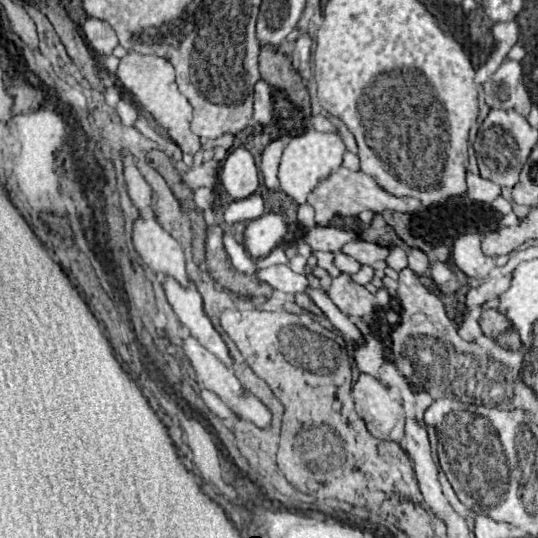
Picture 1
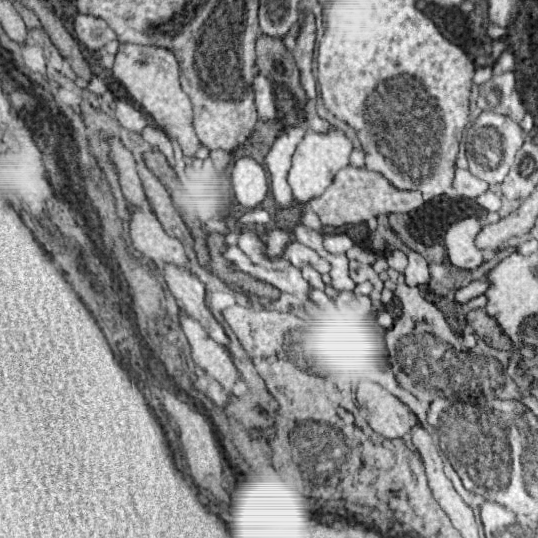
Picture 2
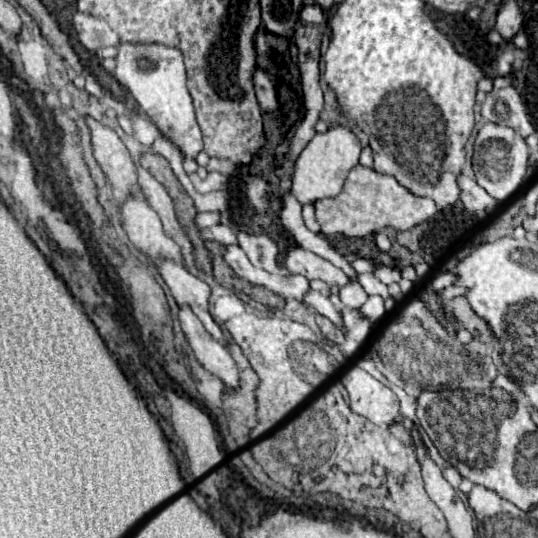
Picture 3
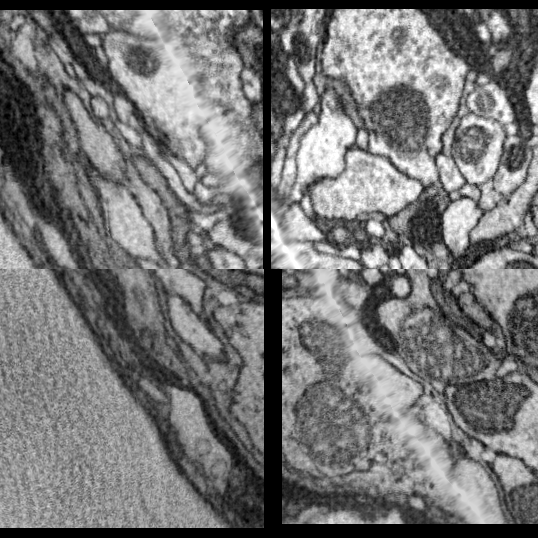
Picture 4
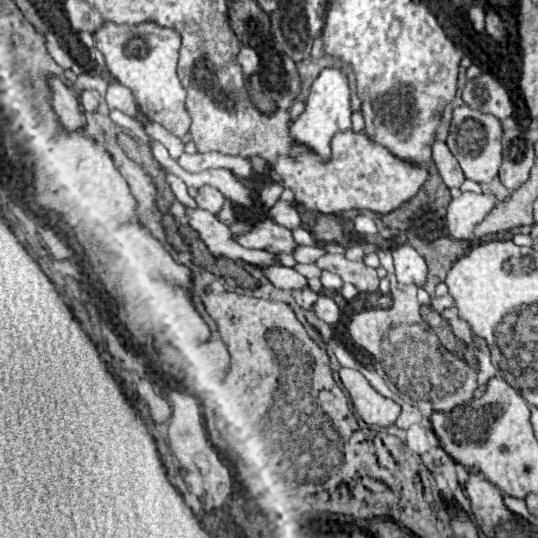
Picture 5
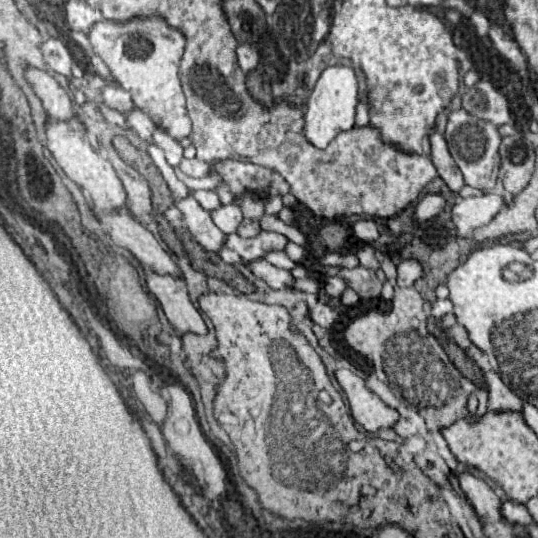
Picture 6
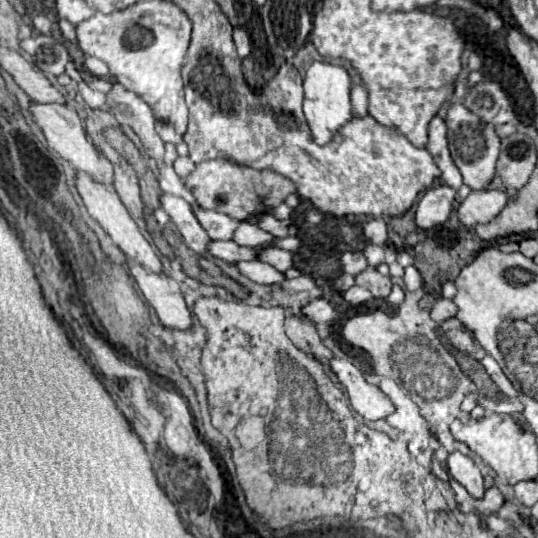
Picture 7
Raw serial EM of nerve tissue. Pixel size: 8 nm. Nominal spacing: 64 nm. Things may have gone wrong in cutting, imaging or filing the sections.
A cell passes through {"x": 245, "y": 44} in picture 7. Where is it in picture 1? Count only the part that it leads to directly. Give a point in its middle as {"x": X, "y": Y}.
{"x": 264, "y": 114}

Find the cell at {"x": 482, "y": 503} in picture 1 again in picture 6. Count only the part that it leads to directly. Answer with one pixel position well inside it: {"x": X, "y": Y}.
{"x": 501, "y": 443}

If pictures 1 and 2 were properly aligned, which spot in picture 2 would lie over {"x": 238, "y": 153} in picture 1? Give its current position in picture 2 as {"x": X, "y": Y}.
{"x": 244, "y": 159}

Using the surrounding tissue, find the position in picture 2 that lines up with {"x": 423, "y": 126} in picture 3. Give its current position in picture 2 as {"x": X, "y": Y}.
{"x": 414, "y": 117}

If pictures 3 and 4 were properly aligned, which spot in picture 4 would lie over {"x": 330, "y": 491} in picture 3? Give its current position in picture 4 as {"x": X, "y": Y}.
{"x": 363, "y": 476}

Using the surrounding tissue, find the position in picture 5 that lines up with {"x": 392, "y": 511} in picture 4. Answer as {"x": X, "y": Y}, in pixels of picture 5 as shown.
{"x": 366, "y": 533}

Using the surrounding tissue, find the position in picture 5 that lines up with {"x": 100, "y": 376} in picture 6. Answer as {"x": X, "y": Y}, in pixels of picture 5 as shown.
{"x": 103, "y": 382}

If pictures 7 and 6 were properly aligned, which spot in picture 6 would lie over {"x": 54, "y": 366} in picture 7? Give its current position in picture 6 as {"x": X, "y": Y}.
{"x": 59, "y": 358}

